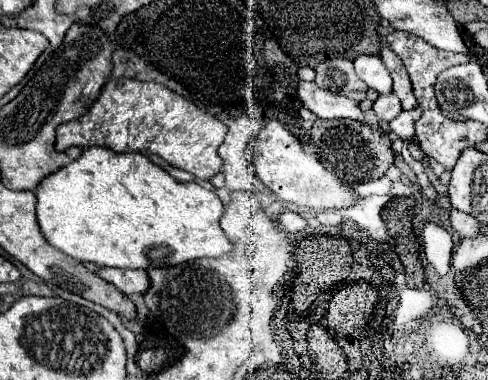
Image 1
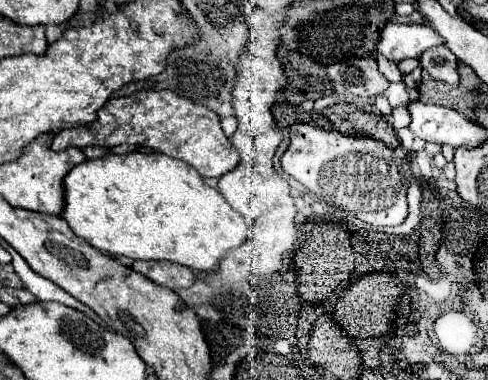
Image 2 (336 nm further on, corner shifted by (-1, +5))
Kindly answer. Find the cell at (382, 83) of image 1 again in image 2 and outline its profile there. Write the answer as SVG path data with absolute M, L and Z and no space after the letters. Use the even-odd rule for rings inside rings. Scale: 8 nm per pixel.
M425 21L423 23L387 23L385 33L377 43L377 51L383 53L387 59L399 63L405 57L419 57L425 49L443 45L445 41L439 39L437 31L433 31Z

